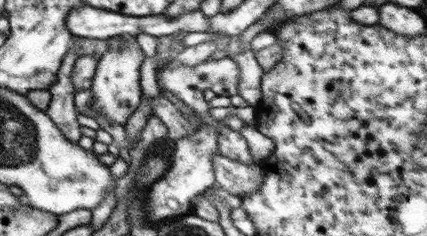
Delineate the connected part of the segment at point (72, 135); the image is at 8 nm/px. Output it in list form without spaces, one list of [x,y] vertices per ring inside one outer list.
[[[72,46],[61,63],[57,80],[48,89],[51,99],[46,110],[46,115],[56,124],[64,138],[74,144],[78,144],[83,137],[78,124],[79,113],[74,105],[75,89],[71,78],[74,63],[79,57],[77,49]]]

